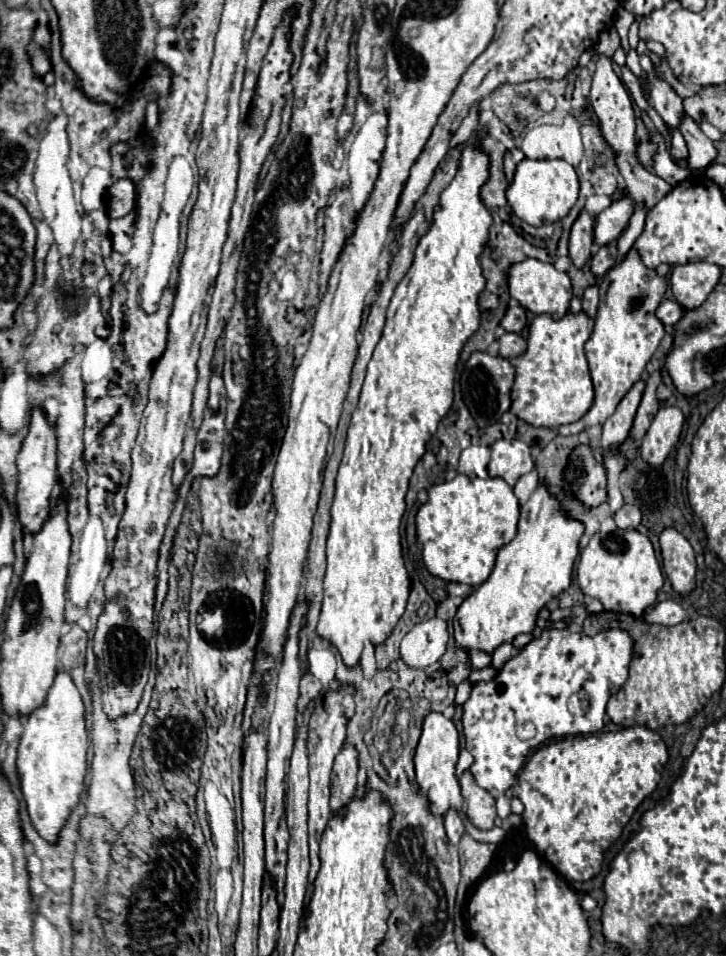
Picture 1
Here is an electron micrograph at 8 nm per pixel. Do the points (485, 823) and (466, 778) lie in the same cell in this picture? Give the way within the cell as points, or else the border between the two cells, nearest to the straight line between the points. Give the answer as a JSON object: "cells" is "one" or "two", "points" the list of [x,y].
{"cells":"one","points":[[472,801]]}

